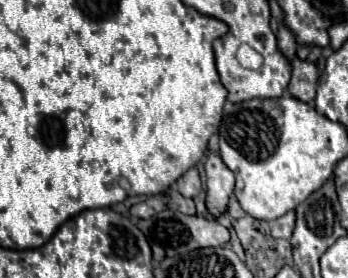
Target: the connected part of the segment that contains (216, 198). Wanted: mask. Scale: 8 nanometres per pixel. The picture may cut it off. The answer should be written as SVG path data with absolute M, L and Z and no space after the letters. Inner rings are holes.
M211 150L207 156L205 176L207 176L207 208L213 216L219 216L221 212L227 210L227 200L229 194L233 192L235 176L215 150Z

